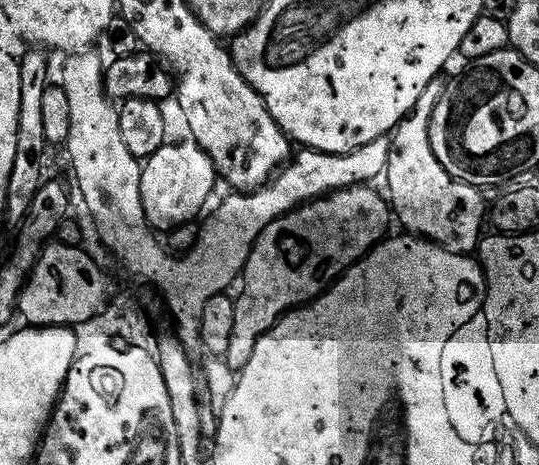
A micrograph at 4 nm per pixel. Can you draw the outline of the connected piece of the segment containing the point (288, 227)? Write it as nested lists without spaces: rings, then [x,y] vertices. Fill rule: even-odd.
[[[364,184],[334,191],[307,203],[306,206],[300,206],[297,212],[278,218],[273,224],[269,224],[269,228],[265,228],[265,232],[255,241],[255,247],[251,249],[247,266],[241,275],[243,291],[237,294],[237,320],[233,323],[233,336],[229,340],[229,352],[225,359],[230,370],[243,370],[245,364],[249,364],[253,357],[253,348],[257,348],[257,340],[261,340],[265,332],[273,329],[292,310],[298,310],[299,307],[321,297],[342,276],[347,267],[366,258],[384,241],[388,233],[387,225],[393,222],[393,211],[388,199],[382,193],[379,195],[371,189],[375,188]]]

